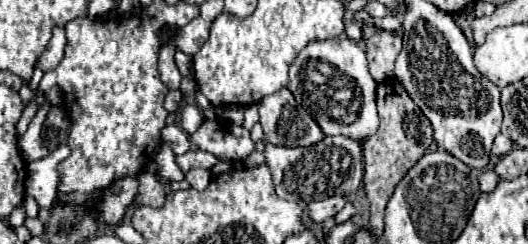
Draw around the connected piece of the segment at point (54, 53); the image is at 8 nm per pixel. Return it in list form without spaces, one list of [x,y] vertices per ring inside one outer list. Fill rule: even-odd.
[[[55,27],[53,29],[53,37],[45,49],[45,53],[39,57],[37,61],[37,67],[41,67],[43,71],[51,71],[59,65],[59,61],[63,59],[63,53],[65,53],[65,47],[67,47],[67,37],[65,37],[65,29],[63,27]]]

